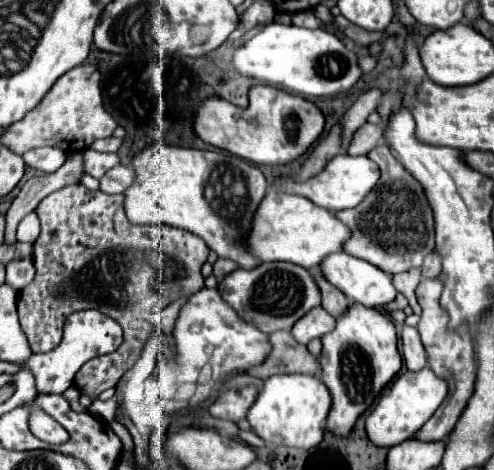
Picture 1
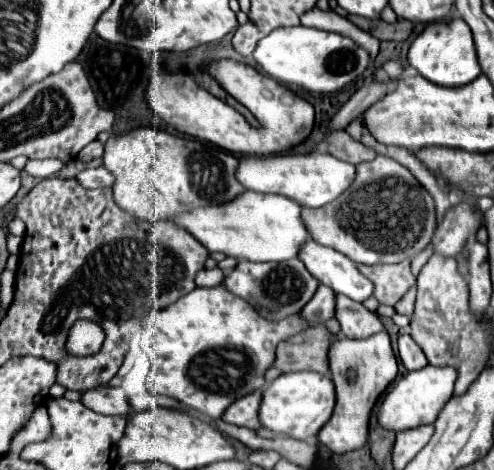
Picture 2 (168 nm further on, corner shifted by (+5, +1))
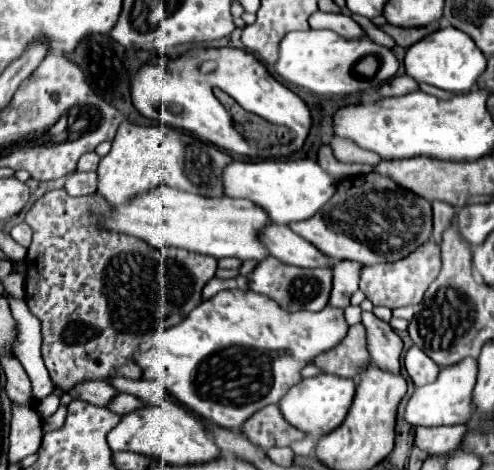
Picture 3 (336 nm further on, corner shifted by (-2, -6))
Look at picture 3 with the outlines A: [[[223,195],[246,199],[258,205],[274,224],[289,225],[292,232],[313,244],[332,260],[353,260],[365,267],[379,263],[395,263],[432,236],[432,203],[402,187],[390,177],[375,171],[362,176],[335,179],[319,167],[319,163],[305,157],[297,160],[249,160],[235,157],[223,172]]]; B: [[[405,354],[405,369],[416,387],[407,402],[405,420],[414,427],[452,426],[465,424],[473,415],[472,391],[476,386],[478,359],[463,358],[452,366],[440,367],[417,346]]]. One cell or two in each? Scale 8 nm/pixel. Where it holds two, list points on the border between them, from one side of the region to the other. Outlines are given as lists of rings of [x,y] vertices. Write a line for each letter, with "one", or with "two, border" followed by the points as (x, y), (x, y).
A: two, border (339, 180), (334, 193), (313, 215), (305, 219), (291, 221), (287, 224)
B: two, border (441, 367), (433, 381), (416, 387)

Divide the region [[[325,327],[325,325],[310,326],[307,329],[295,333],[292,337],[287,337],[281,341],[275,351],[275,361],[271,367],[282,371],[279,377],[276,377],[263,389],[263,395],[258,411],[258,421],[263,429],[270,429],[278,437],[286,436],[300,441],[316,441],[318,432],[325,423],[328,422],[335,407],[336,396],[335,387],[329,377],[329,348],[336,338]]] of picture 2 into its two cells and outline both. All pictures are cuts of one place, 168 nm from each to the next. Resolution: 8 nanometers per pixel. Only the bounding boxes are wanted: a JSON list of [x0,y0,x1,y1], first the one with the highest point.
[[275,325,336,375],[258,371,335,441]]

